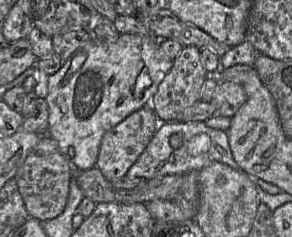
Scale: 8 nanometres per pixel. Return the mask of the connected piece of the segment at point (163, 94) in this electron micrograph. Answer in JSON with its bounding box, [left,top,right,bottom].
[150,46,207,121]

